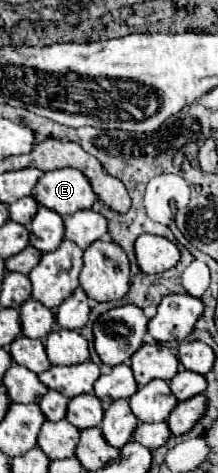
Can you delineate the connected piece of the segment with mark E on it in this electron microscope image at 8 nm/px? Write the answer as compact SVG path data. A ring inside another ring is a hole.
M76 168L44 172L36 182L32 196L40 206L50 208L60 216L68 216L76 210L86 210L96 200L92 186L88 186L88 180Z

